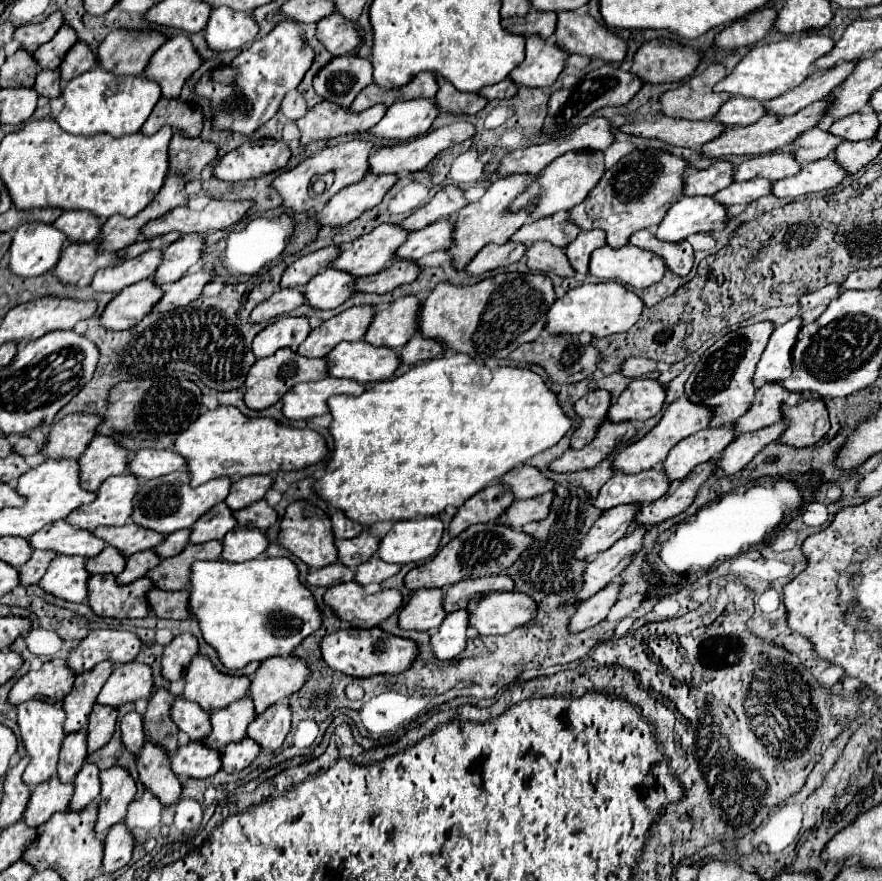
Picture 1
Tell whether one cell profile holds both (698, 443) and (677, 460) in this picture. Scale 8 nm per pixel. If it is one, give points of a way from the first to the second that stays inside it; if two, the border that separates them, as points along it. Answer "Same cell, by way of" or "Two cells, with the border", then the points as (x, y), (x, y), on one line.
Same cell, by way of (688, 455)

